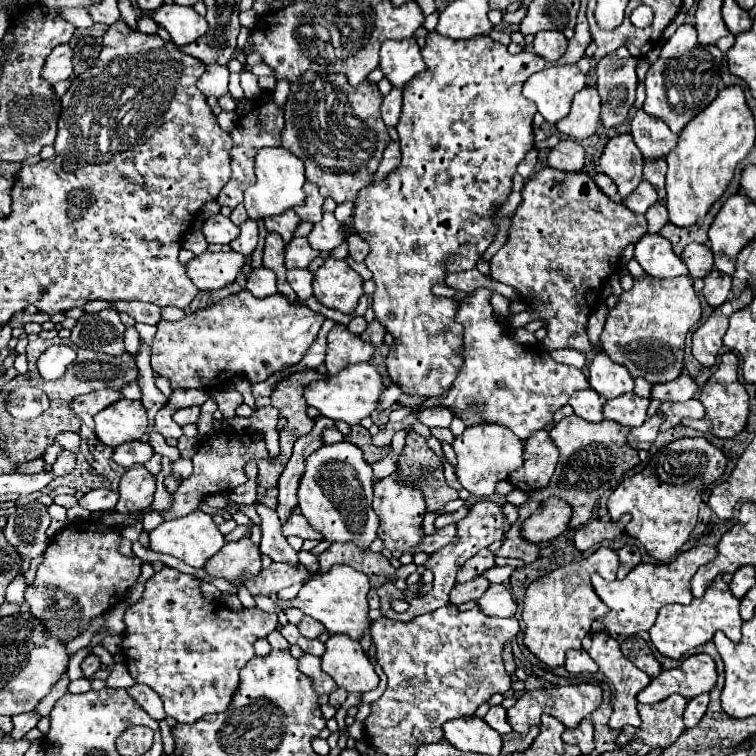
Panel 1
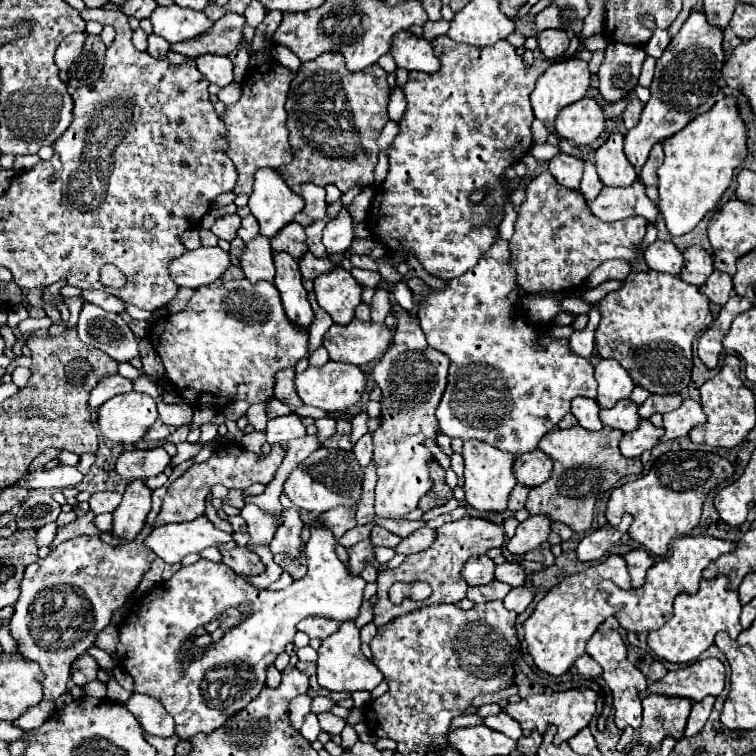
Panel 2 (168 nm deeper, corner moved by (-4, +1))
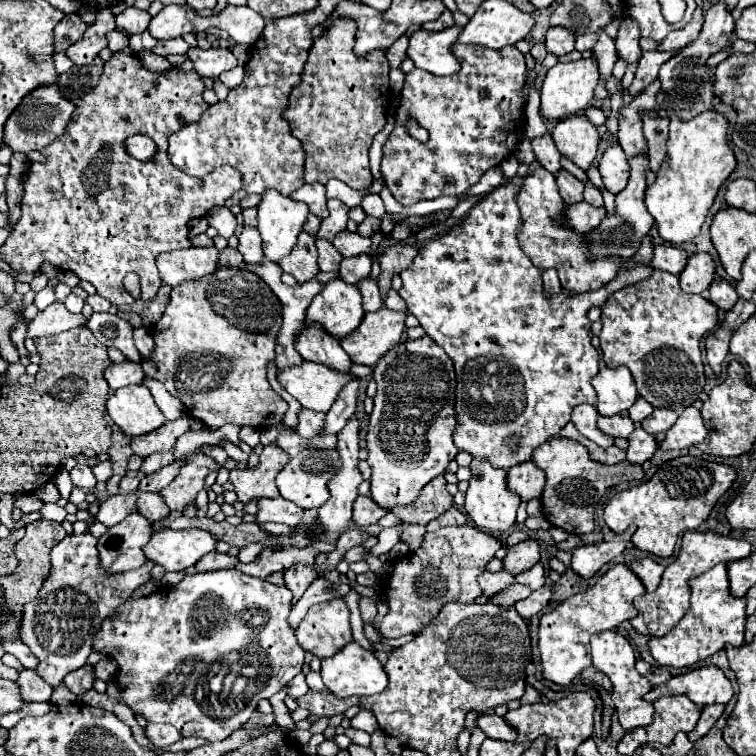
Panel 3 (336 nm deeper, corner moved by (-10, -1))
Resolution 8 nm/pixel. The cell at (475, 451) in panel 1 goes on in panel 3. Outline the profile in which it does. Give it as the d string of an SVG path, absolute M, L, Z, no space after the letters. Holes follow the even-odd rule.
M474 458L470 470L472 470L472 478L466 490L464 510L470 514L474 524L478 528L488 528L488 532L504 532L512 528L516 522L516 510L522 500L518 498L518 494L510 492L506 482L506 470L494 468L486 458Z

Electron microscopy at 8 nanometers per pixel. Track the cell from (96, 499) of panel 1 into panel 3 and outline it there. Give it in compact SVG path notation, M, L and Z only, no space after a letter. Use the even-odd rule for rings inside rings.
M136 494L110 496L104 502L100 502L100 510L96 514L96 520L100 520L104 526L110 528L110 526L122 522L134 510L136 510Z

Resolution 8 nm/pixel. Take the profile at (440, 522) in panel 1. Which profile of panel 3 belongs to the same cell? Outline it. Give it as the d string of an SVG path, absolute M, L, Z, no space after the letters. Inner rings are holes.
M452 506L452 508L446 510L440 518L428 522L428 524L426 524L426 530L428 530L428 532L436 532L436 530L440 530L440 528L444 528L444 526L458 526L458 524L460 524L460 526L466 524L466 514L464 514L460 508Z

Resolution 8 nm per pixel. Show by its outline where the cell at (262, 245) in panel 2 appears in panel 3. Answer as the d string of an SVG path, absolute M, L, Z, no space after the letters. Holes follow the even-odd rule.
M244 228L238 244L238 252L244 256L246 264L262 264L264 252L262 252L262 238L256 228Z

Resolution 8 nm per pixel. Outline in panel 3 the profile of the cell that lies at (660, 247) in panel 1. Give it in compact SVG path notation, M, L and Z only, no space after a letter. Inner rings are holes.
M672 244L654 246L652 268L666 270L666 272L678 276L678 274L684 270L686 260L688 260L688 254L686 254L682 248L678 248L678 246L672 246Z

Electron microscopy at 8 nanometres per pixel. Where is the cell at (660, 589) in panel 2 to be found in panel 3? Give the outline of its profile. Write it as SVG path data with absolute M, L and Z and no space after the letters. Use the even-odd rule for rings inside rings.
M688 532L688 534L684 534L682 548L680 548L676 560L666 566L662 580L660 580L660 586L652 594L644 594L644 596L638 596L634 600L634 608L638 610L638 616L634 616L630 620L630 624L640 634L648 634L648 636L668 634L684 618L684 614L690 608L690 586L688 586L688 582L692 578L708 572L712 566L716 566L720 562L740 560L740 558L746 558L750 552L752 552L752 546L746 540L726 538L726 536L720 536L714 532Z

